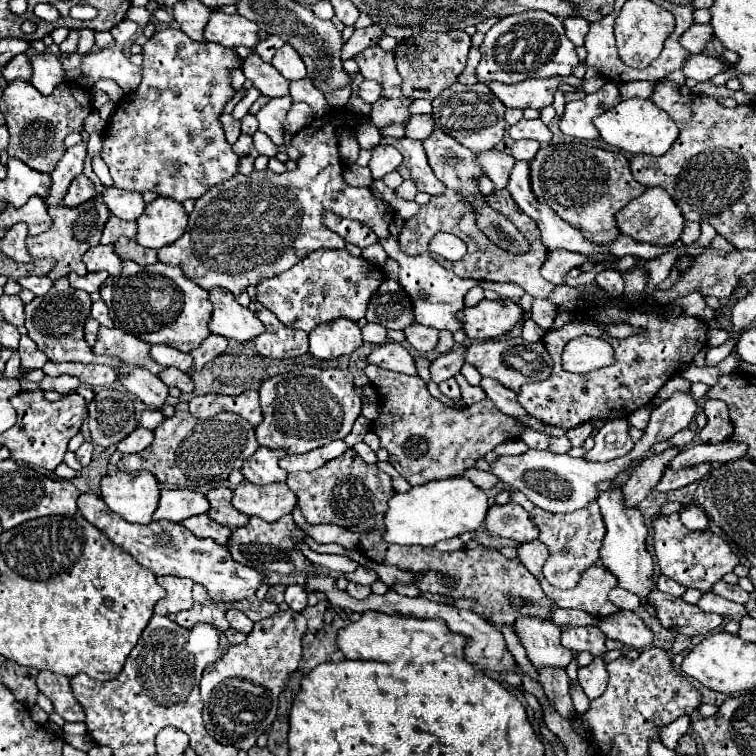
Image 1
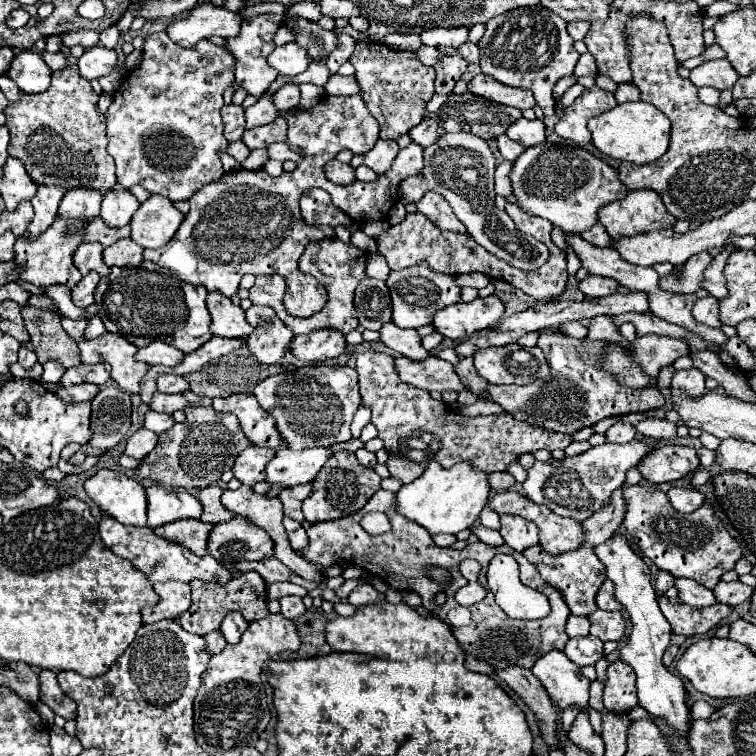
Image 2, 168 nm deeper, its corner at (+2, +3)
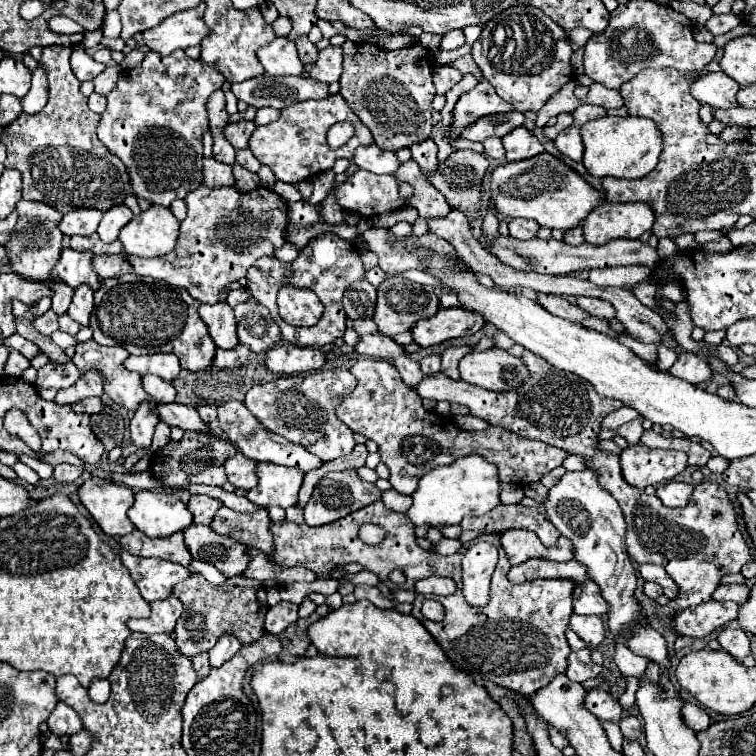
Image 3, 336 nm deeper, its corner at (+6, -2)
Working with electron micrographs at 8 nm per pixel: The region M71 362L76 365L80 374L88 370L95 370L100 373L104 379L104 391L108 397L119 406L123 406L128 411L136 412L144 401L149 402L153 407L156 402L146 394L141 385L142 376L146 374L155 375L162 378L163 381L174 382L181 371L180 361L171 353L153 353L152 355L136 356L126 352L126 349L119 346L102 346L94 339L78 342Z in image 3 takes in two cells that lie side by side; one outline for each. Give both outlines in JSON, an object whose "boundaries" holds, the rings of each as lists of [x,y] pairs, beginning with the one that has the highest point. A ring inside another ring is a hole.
{"boundaries":[[[[94,339],[87,340],[84,343],[78,342],[75,346],[76,350],[71,362],[76,365],[80,374],[86,373],[88,370],[95,370],[95,372],[100,373],[104,379],[103,389],[114,403],[123,406],[130,412],[136,412],[144,401],[149,402],[153,407],[157,406],[156,402],[142,388],[141,379],[143,375],[128,371],[124,367],[124,361],[129,356],[126,349],[119,346],[102,346],[96,343]]],[[[153,353],[152,355],[136,356],[131,355],[124,361],[124,367],[128,371],[139,373],[140,375],[155,375],[163,381],[174,382],[181,371],[180,361],[171,353]]]]}

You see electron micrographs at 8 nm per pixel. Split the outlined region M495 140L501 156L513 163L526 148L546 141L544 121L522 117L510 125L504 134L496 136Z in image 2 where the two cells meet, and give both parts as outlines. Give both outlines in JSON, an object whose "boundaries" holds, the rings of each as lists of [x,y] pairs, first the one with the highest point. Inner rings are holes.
{"boundaries":[[[[522,117],[510,125],[505,133],[510,140],[514,140],[525,149],[546,141],[544,121],[538,119],[528,120]]],[[[506,133],[496,136],[495,140],[501,156],[512,163],[516,161],[516,158],[525,150],[521,145],[515,143],[514,140],[510,140],[510,138],[506,136]]]]}

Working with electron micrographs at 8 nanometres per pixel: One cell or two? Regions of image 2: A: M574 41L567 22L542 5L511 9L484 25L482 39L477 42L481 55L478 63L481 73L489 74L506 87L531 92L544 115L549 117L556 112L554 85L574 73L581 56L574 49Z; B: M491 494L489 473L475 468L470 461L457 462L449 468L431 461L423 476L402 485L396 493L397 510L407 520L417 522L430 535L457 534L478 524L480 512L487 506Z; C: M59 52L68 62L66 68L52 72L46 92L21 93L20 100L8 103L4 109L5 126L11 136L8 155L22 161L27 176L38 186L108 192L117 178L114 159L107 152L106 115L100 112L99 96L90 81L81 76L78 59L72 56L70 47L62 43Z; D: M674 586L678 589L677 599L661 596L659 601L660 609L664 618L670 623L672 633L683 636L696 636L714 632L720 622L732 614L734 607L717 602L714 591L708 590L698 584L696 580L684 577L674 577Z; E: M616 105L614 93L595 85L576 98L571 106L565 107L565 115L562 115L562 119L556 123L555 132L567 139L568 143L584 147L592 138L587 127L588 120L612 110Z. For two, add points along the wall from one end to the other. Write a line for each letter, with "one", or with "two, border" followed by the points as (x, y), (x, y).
A: one
B: one
C: one
D: two, border (677, 599), (701, 608), (716, 602)
E: one

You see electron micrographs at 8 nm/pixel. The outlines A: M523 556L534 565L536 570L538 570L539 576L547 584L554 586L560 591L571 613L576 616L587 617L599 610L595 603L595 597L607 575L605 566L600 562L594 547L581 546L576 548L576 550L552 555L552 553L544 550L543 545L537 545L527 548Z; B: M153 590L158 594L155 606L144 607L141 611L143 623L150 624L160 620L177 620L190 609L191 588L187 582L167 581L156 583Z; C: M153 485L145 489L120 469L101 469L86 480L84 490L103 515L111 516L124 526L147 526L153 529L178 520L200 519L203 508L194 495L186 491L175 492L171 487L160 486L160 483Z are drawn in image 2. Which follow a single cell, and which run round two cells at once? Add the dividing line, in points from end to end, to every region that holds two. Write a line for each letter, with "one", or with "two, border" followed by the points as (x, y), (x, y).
A: one
B: one
C: two, border (145, 489), (145, 507), (147, 525)

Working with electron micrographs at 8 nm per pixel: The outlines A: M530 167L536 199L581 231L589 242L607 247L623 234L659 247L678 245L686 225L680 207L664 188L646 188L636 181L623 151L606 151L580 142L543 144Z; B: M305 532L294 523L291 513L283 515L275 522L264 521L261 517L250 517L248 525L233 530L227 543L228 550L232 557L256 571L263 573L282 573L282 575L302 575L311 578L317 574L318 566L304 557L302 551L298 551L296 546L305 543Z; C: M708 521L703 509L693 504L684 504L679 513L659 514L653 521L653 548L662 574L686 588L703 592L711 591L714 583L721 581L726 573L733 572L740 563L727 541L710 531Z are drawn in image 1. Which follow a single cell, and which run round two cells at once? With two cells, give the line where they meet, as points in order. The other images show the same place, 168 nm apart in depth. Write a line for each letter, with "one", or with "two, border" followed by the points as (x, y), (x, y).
A: two, border (646, 188), (615, 216), (615, 221), (621, 233)
B: one
C: two, border (679, 513), (679, 520), (689, 530), (709, 530)

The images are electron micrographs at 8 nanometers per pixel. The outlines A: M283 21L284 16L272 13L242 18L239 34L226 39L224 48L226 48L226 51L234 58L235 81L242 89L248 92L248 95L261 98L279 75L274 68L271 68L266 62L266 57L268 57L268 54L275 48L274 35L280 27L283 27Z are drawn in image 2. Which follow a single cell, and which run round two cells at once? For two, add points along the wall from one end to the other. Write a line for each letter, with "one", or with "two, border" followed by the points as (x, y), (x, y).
A: one

